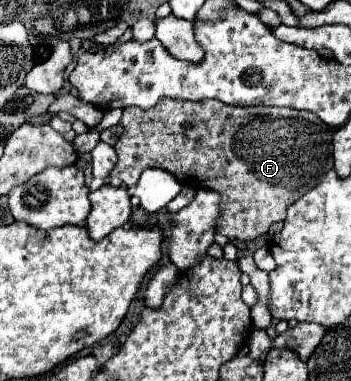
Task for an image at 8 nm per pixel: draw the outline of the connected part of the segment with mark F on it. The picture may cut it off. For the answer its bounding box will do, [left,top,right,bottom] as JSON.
[114,99,334,241]

